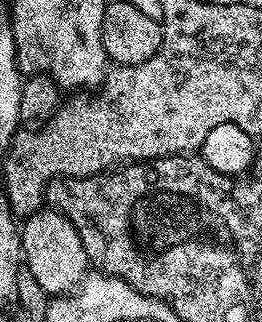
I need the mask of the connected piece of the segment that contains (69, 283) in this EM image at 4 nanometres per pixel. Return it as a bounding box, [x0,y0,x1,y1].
[21,207,89,295]

